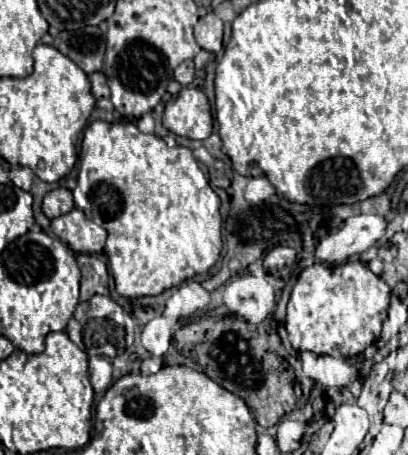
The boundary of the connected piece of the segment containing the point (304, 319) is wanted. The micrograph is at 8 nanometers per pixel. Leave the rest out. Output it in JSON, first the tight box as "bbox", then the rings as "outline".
{"bbox":[286,261,390,357],"outline":[[[362,261],[336,267],[314,263],[300,273],[292,289],[286,313],[288,339],[296,351],[356,357],[380,337],[388,303],[390,287]]]}

